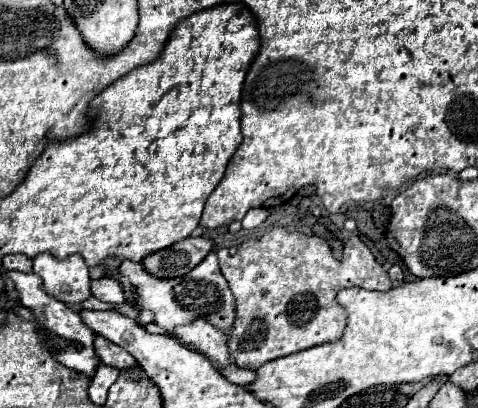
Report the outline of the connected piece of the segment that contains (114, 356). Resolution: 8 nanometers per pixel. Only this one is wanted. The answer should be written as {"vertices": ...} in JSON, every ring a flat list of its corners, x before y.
{"vertices":[[96,334,96,338,94,338,94,348,96,348,96,354,100,356,100,360,102,360,104,364,116,366,116,368,120,368,120,370,130,368,130,366,136,362,128,352,124,352,120,346,112,344,110,340,106,340,106,338,100,336,100,334]]}

